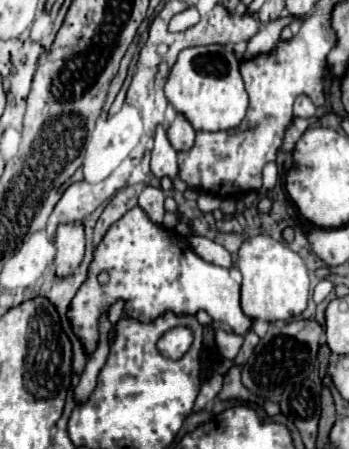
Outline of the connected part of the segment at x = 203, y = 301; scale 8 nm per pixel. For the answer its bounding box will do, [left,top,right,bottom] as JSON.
[68,207,254,353]

